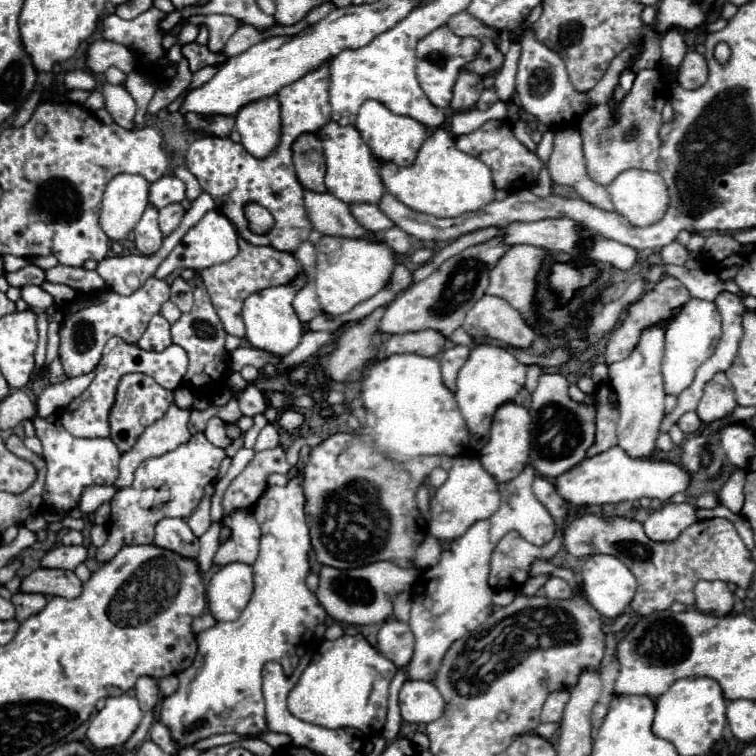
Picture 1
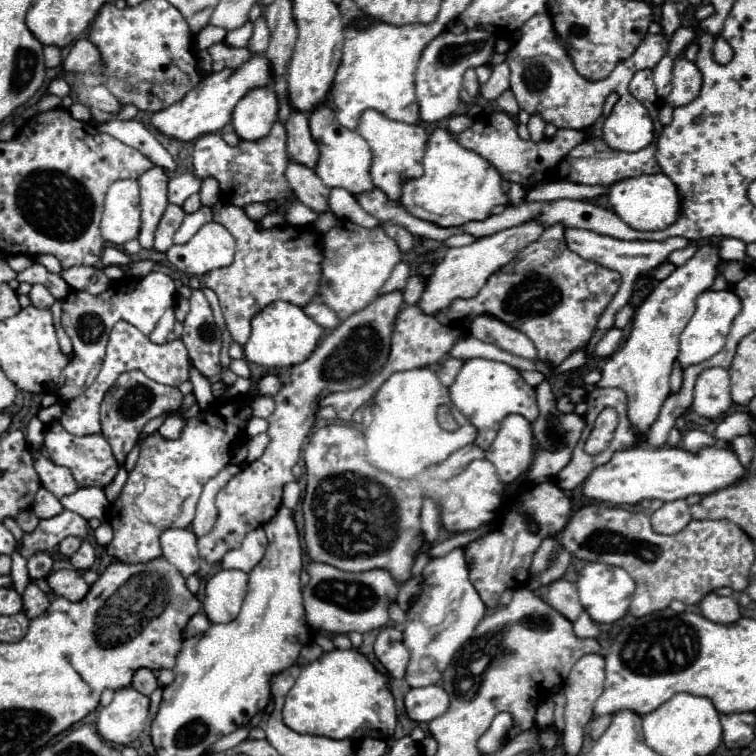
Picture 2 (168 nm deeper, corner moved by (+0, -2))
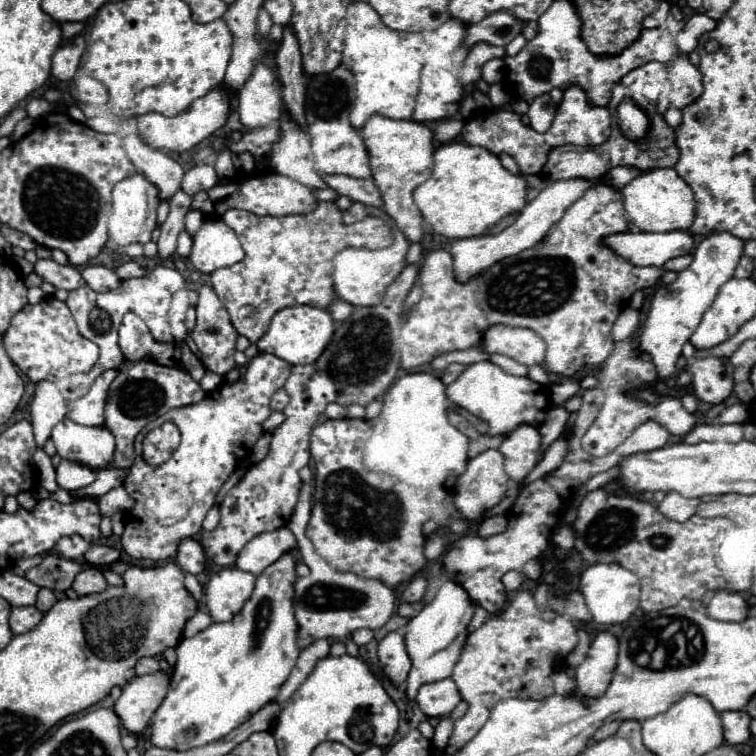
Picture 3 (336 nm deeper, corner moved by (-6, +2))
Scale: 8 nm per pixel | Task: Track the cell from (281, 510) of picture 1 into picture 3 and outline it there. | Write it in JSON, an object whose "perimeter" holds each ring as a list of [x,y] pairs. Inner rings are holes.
{"perimeter":[[[284,552],[274,564],[270,564],[258,578],[256,588],[244,608],[234,616],[232,622],[212,624],[192,638],[182,638],[176,646],[176,666],[172,668],[170,688],[152,722],[152,744],[170,750],[190,750],[194,746],[206,746],[250,720],[262,706],[266,706],[278,694],[278,688],[290,676],[300,646],[298,646],[298,624],[294,620],[294,584],[296,584],[296,562],[290,552]]]}

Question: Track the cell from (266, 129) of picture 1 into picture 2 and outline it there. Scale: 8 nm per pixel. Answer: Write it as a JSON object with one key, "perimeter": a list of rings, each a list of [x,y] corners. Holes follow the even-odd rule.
{"perimeter":[[[272,86],[250,90],[234,108],[232,124],[242,140],[266,136],[278,118],[278,96]]]}

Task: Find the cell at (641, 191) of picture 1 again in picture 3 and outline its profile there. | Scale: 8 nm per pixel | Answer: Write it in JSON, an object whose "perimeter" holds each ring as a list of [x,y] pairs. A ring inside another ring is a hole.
{"perimeter":[[[674,168],[650,170],[650,174],[636,176],[622,190],[626,218],[642,232],[670,232],[670,230],[688,230],[694,214],[696,202],[690,186],[678,176]]]}

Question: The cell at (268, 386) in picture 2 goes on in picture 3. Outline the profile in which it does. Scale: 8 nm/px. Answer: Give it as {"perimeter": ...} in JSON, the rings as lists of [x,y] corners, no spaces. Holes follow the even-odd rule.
{"perimeter":[[[260,354],[256,356],[248,368],[242,380],[238,380],[236,384],[220,384],[216,390],[210,392],[210,396],[206,396],[202,402],[198,404],[190,404],[190,406],[182,406],[182,408],[174,408],[170,412],[159,416],[138,434],[135,439],[134,449],[136,457],[134,464],[130,468],[124,488],[126,492],[136,500],[136,508],[130,510],[128,520],[134,518],[144,518],[144,520],[130,520],[124,528],[122,534],[122,550],[136,560],[170,560],[176,554],[176,546],[178,546],[178,538],[184,536],[196,536],[202,528],[202,520],[206,516],[206,512],[216,503],[216,494],[222,488],[222,484],[230,478],[230,474],[238,468],[238,464],[250,454],[254,442],[260,438],[262,430],[262,422],[270,416],[270,398],[272,394],[284,386],[284,382],[290,376],[292,366],[272,354]],[[164,422],[174,422],[182,434],[182,442],[180,446],[174,450],[172,458],[162,464],[162,466],[152,466],[142,457],[143,440],[150,430],[162,425]]]}

